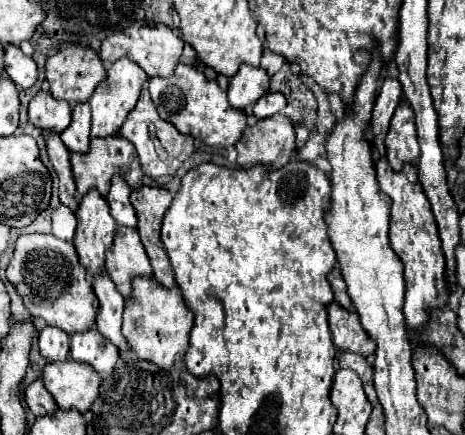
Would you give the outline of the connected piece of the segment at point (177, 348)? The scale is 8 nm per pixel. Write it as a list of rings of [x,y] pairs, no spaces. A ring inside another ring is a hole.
[[[136,278],[134,294],[126,300],[122,332],[136,354],[138,360],[154,362],[164,368],[172,378],[180,378],[180,372],[186,370],[184,356],[190,342],[190,330],[194,326],[194,314],[186,306],[186,300],[180,288],[164,288],[154,278]]]

